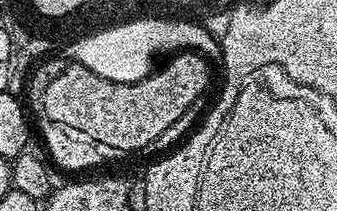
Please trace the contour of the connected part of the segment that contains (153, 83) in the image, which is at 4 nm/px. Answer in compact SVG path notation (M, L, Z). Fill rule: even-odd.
M183 51L175 53L144 79L116 83L88 71L88 67L70 63L48 84L40 113L52 123L64 123L64 127L82 131L123 154L146 149L201 99L202 92L210 85L210 68L211 62L202 54Z

